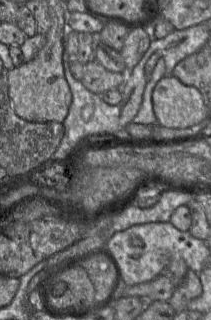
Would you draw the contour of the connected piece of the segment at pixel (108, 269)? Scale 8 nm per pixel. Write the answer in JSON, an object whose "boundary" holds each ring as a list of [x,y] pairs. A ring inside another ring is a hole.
{"boundary":[[[104,255],[91,259],[81,260],[77,263],[86,271],[94,285],[94,301],[103,302],[111,294],[117,281],[117,268],[112,260]]]}

